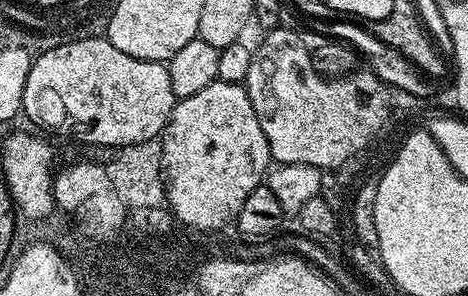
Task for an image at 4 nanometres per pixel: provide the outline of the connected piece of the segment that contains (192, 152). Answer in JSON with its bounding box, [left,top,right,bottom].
[161,81,272,227]

